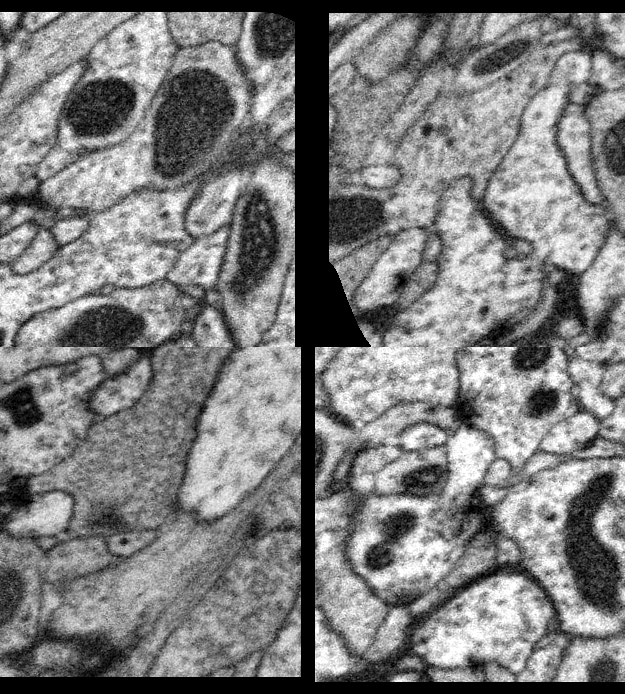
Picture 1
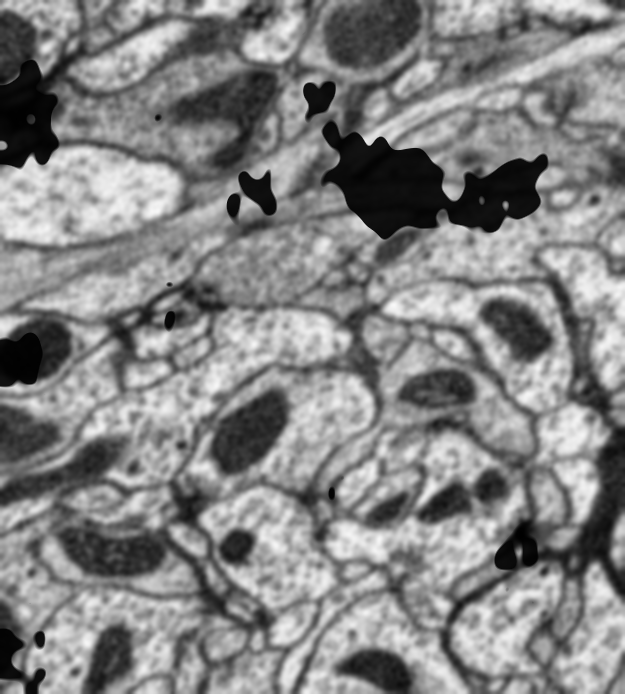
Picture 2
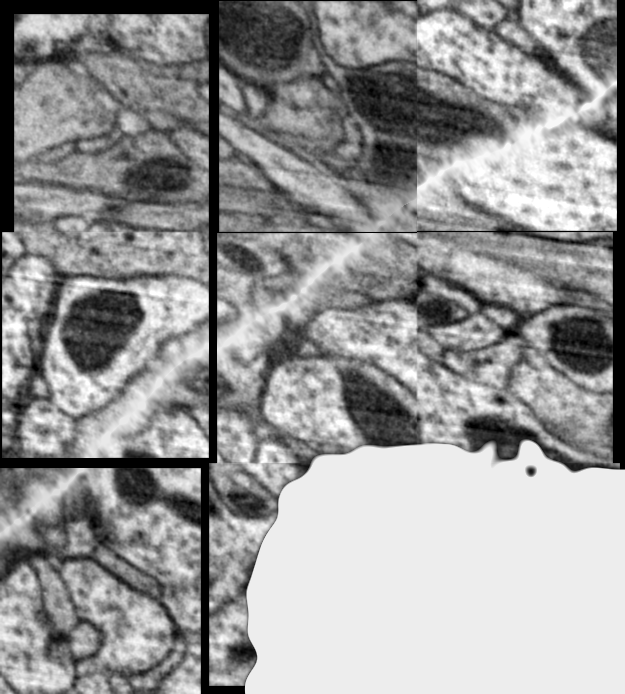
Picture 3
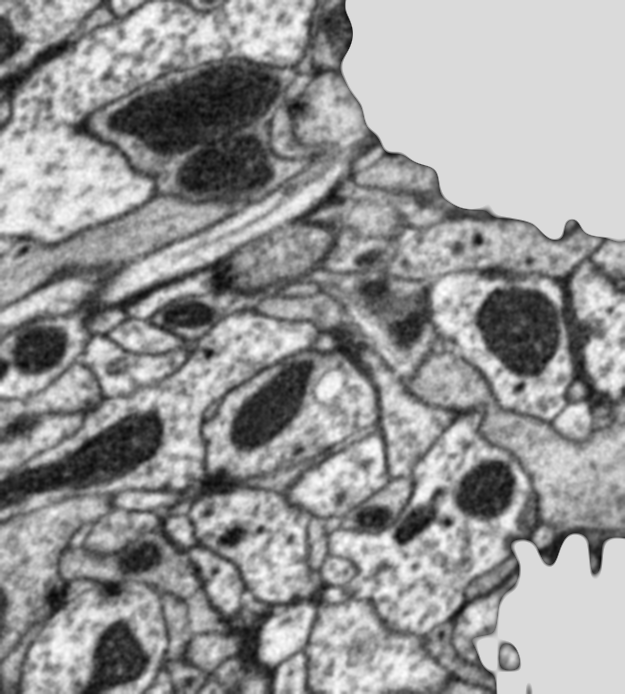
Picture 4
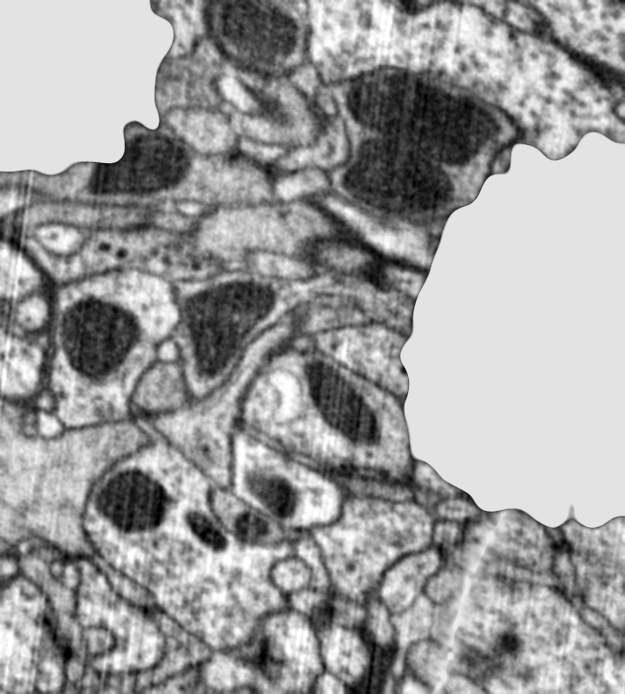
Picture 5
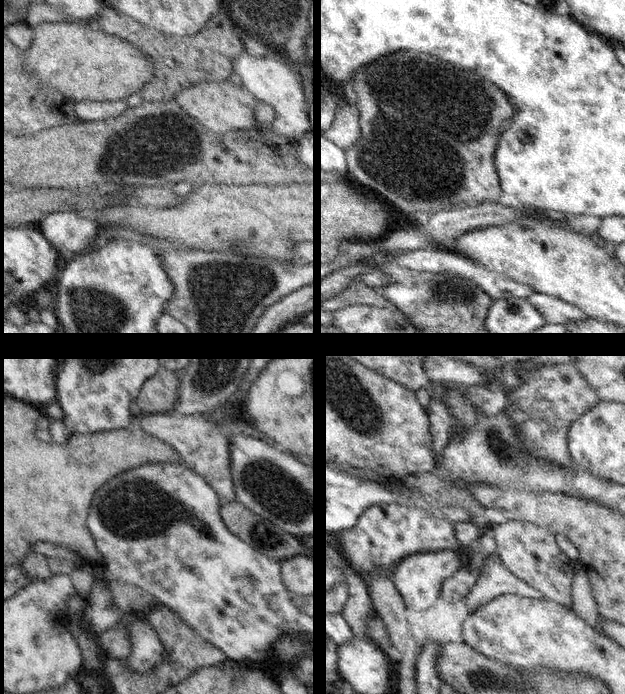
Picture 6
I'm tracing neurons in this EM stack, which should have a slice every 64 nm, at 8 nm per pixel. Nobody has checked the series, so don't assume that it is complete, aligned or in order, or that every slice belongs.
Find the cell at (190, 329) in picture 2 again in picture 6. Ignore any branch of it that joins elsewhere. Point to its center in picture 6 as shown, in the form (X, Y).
(507, 319)

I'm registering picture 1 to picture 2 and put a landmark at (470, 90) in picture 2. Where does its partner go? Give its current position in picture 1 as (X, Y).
(342, 50)

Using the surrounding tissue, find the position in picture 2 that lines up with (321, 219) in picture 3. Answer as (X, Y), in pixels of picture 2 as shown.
(306, 214)

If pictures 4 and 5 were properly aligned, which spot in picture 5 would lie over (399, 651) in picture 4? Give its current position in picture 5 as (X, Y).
(222, 658)

